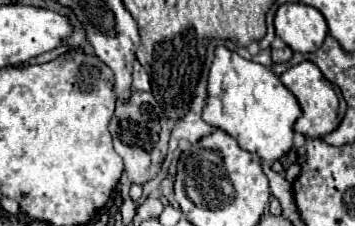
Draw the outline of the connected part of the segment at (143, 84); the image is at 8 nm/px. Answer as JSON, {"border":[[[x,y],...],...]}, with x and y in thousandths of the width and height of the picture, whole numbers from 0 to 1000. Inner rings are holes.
{"border":[[[392,274],[375,283],[375,389],[386,398],[403,398],[403,407],[420,407],[425,398],[425,372],[420,372],[420,345],[403,310],[403,292]]]}

